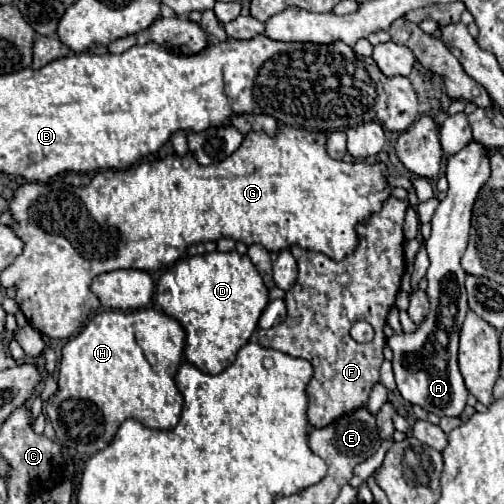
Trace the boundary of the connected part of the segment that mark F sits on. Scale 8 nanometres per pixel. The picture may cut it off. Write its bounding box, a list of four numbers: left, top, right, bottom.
[257,199,411,429]

